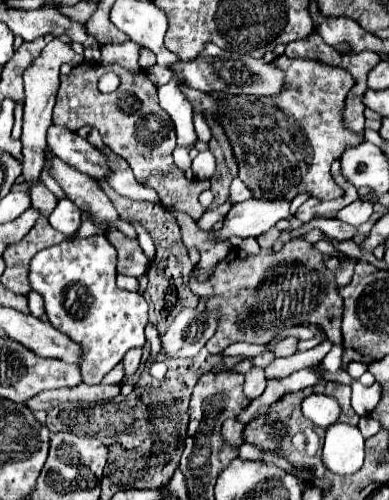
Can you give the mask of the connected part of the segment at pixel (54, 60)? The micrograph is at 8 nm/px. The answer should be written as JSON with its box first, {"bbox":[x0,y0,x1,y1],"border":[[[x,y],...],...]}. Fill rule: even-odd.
{"bbox":[21,37,83,183],"border":[[[55,37],[51,43],[47,43],[47,47],[43,49],[43,53],[33,61],[31,67],[25,69],[23,73],[23,81],[25,81],[25,113],[23,113],[23,133],[21,133],[21,143],[23,143],[23,183],[33,183],[35,179],[39,179],[39,173],[43,169],[43,159],[45,159],[45,133],[51,125],[51,111],[55,105],[55,95],[57,95],[57,87],[59,87],[59,67],[63,63],[69,65],[79,65],[83,61],[83,55],[77,55],[73,51],[73,47],[69,43],[63,43],[59,37]]]}

